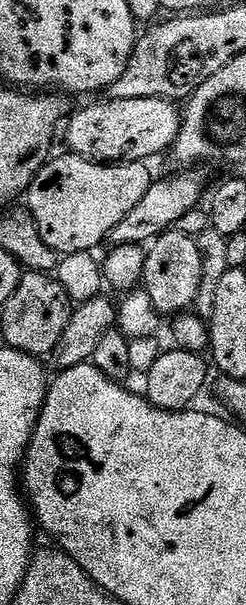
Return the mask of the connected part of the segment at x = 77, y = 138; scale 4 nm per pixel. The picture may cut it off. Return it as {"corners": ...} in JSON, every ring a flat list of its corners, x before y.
{"corners":[[163,98,106,99,105,104,81,108,68,117,64,129,70,153,98,162,149,162,160,152,168,153,181,129,182,109]]}

